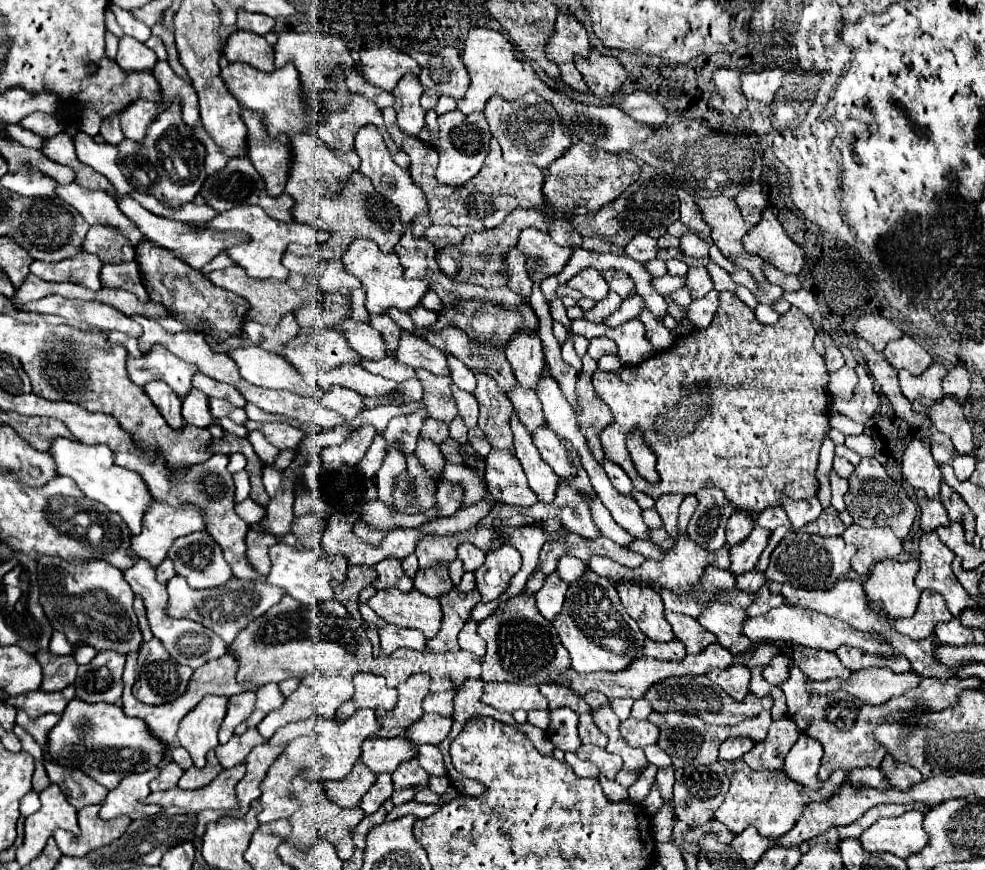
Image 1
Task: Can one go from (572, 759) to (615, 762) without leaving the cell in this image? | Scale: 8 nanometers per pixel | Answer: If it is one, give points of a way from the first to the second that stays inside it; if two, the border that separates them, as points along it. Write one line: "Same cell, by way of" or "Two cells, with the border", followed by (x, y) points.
Two cells, with the border (576, 752), (577, 757), (579, 757), (579, 759), (589, 760), (590, 762), (593, 762), (598, 767), (600, 774)

